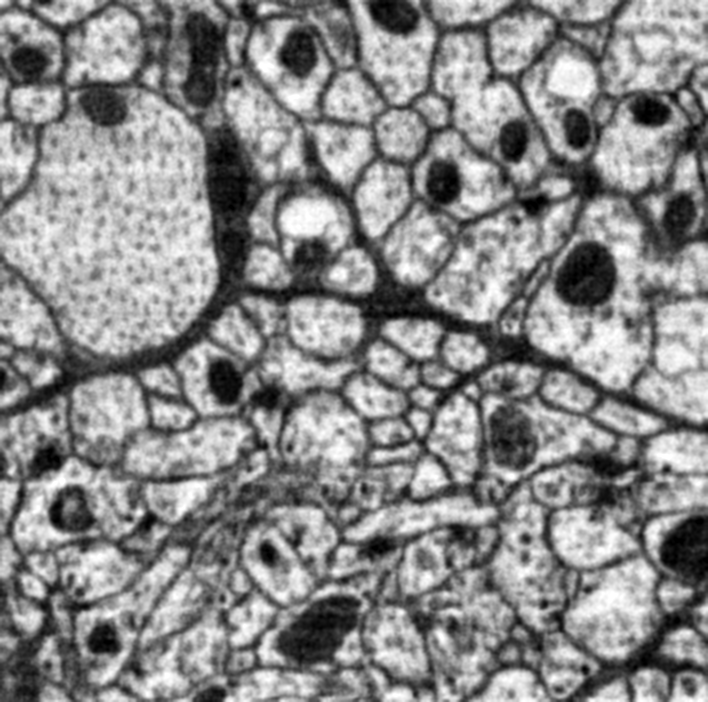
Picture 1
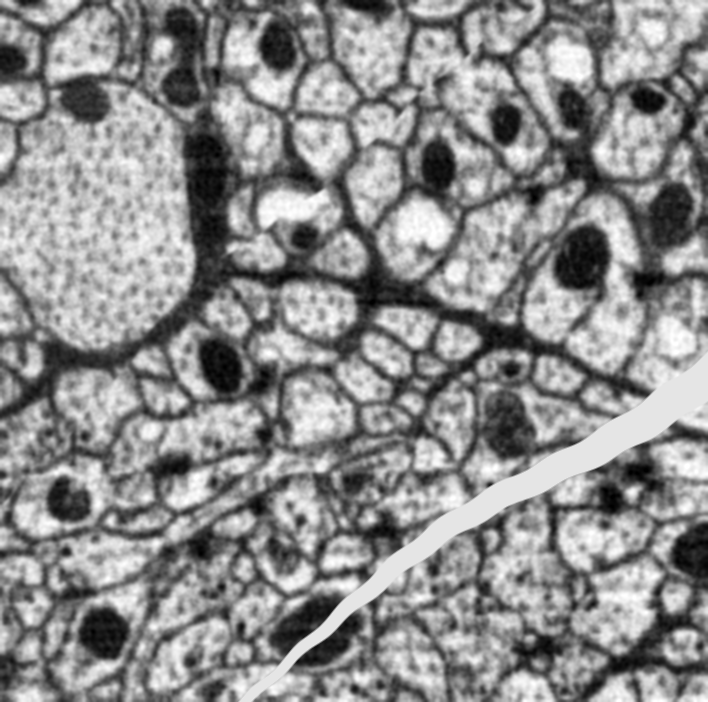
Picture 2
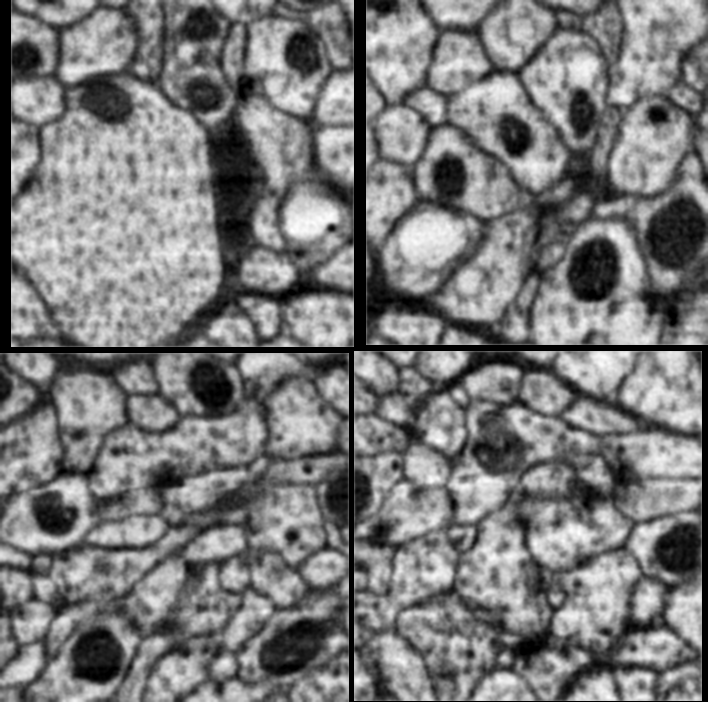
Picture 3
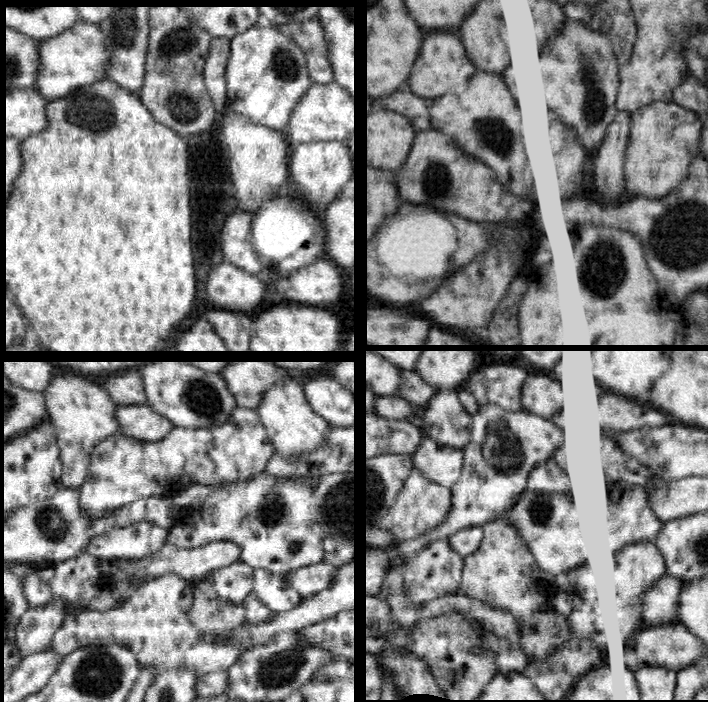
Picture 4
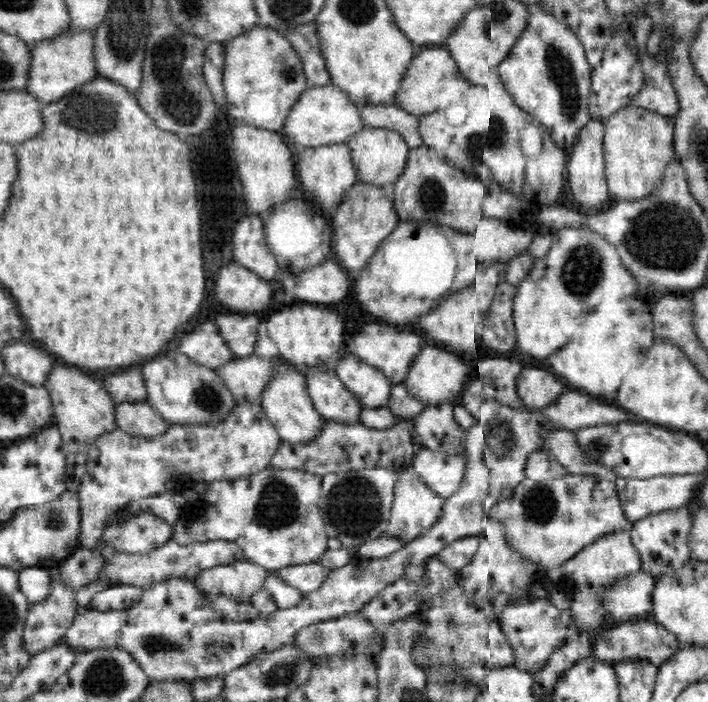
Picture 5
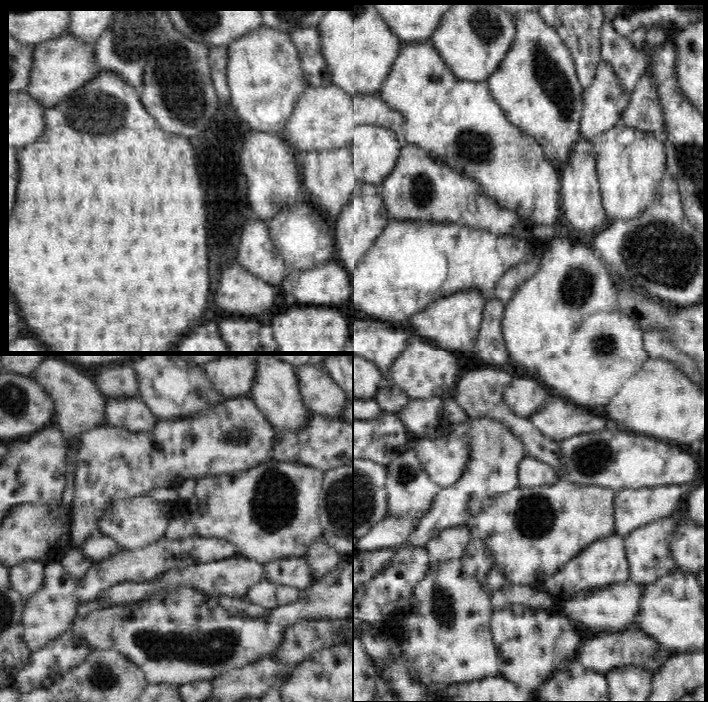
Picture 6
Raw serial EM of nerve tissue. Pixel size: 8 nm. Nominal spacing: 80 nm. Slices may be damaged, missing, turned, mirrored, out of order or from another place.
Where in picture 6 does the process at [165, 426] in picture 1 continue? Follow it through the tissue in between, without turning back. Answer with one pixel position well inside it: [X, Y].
[132, 413]

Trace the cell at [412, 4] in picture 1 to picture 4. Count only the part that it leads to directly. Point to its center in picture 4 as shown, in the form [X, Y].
[376, 39]

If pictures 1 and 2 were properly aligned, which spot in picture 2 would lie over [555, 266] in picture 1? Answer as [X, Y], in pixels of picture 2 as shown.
[554, 249]

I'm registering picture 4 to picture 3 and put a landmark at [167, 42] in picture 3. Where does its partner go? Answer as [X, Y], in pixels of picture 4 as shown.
[155, 54]

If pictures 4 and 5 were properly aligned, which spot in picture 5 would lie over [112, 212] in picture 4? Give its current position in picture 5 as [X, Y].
[119, 213]

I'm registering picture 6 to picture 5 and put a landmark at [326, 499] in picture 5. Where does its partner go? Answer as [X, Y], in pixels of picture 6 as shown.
[324, 494]

